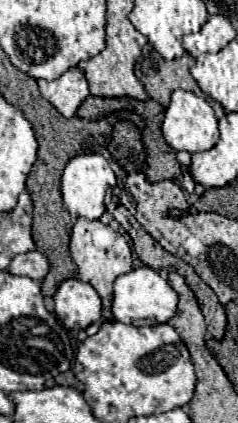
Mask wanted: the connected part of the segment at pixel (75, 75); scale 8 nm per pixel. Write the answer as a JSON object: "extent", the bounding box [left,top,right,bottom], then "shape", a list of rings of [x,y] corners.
{"extent":[37,68,89,118],"shape":[[[79,68],[67,70],[57,80],[37,80],[41,96],[47,98],[65,118],[75,116],[79,104],[89,96],[89,86],[85,74]]]}

